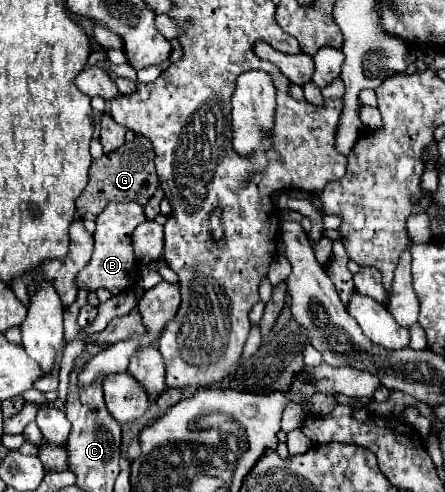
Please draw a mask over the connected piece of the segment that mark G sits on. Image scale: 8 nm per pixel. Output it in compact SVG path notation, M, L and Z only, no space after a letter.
M137 135L131 143L125 143L115 153L103 155L101 159L91 163L89 183L87 183L85 191L75 201L77 215L81 219L95 221L95 217L109 203L135 201L141 207L145 207L147 201L151 199L151 195L155 193L155 189L159 189L159 179L157 179L157 173L155 173L155 151L153 151L153 145L151 145L151 141L147 137Z

